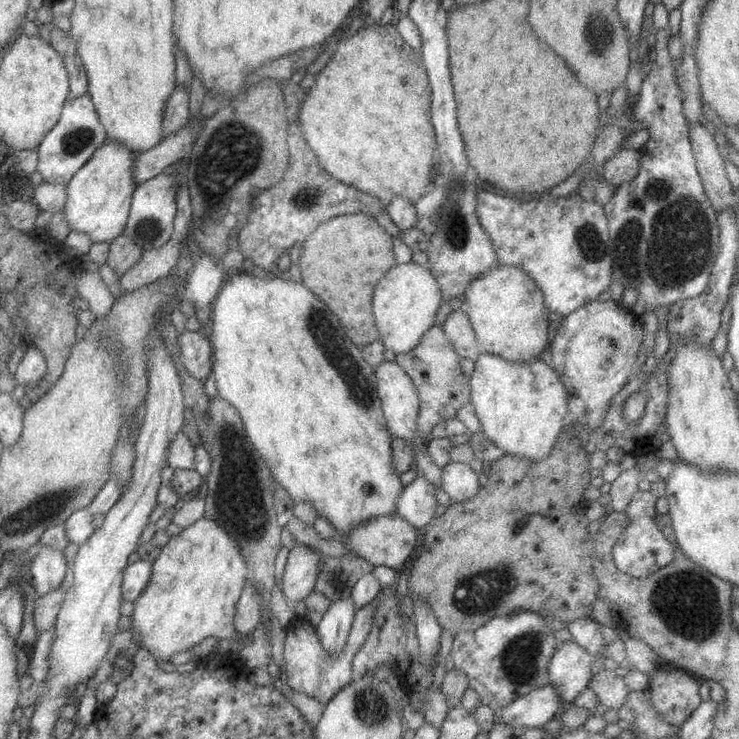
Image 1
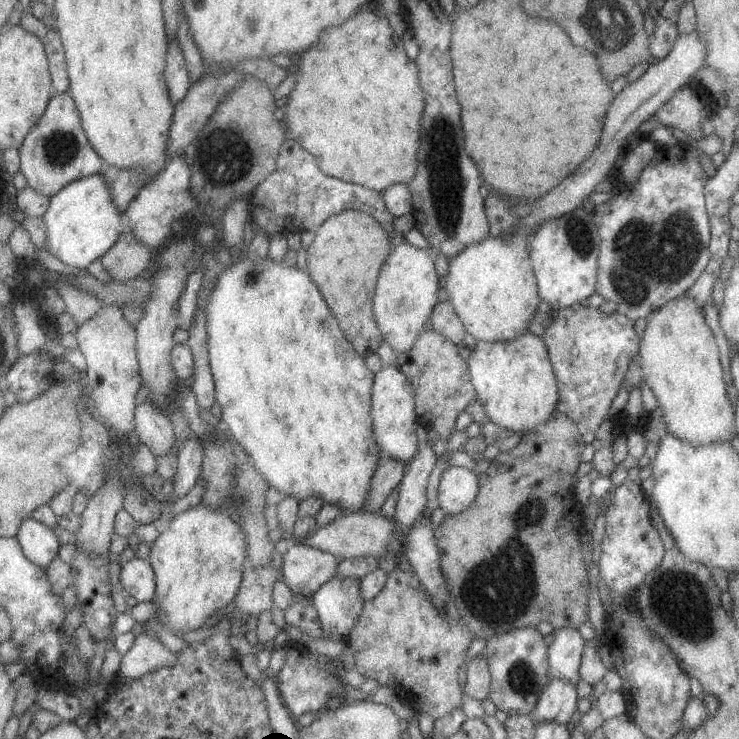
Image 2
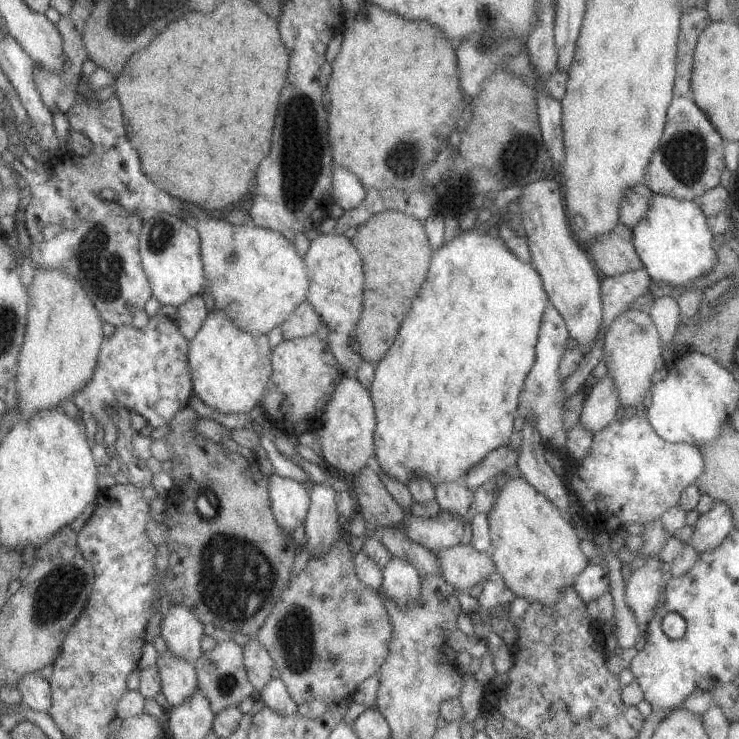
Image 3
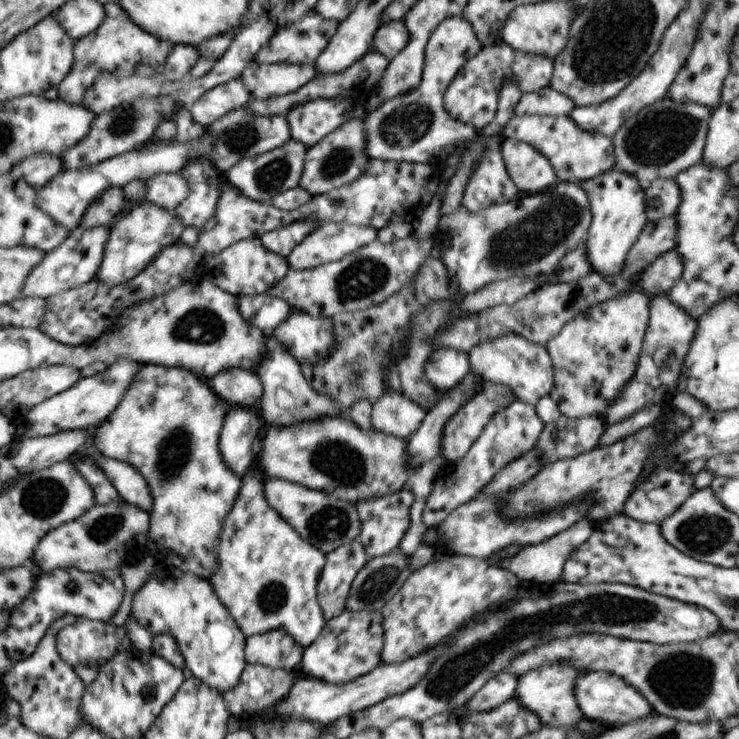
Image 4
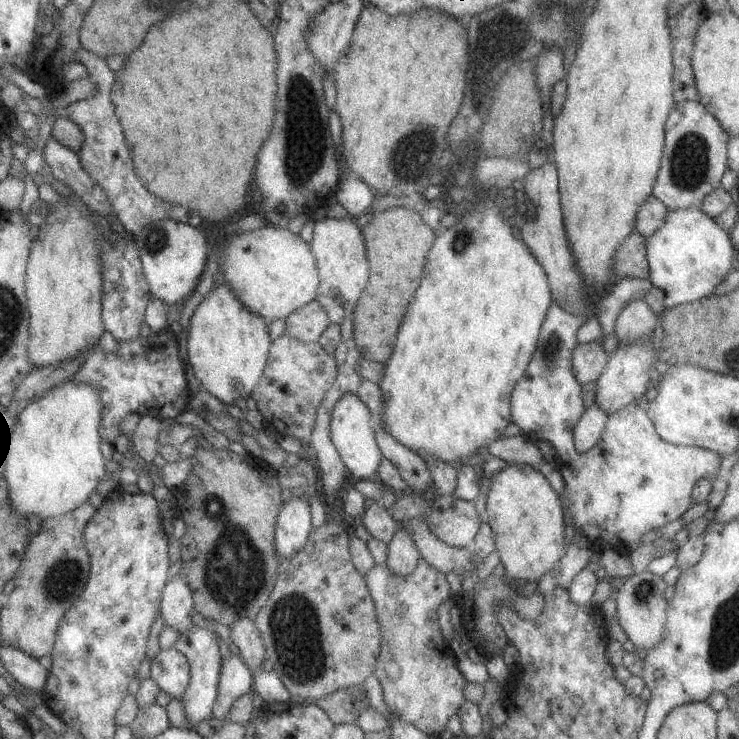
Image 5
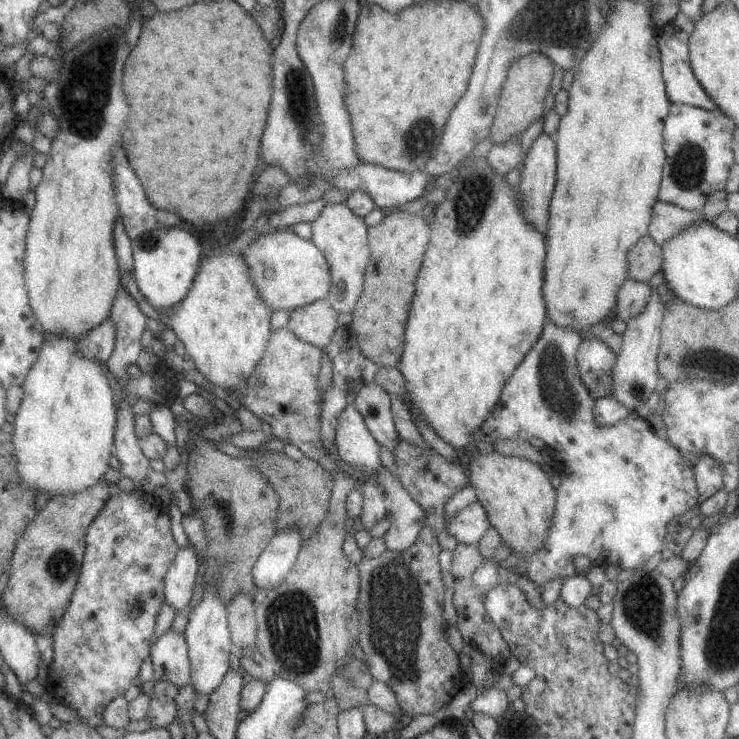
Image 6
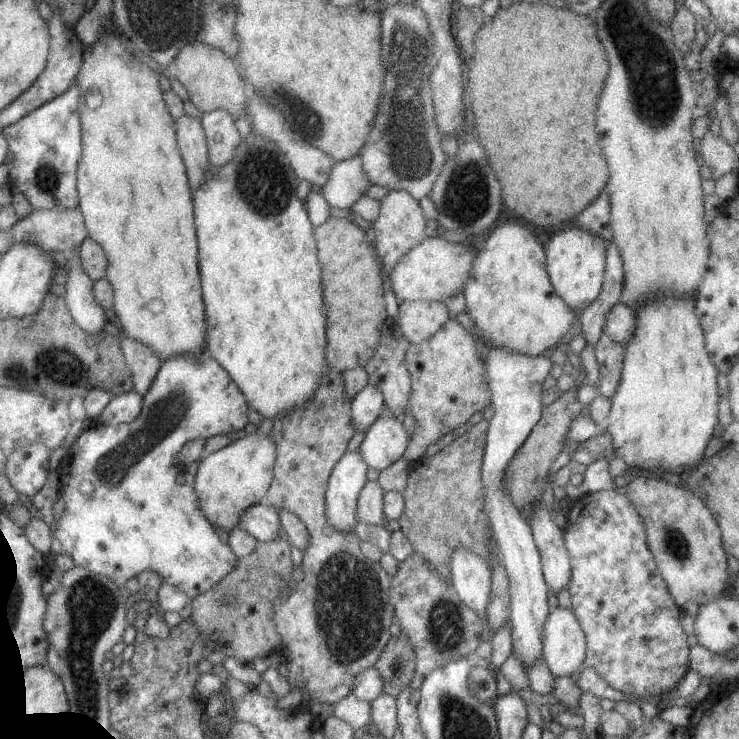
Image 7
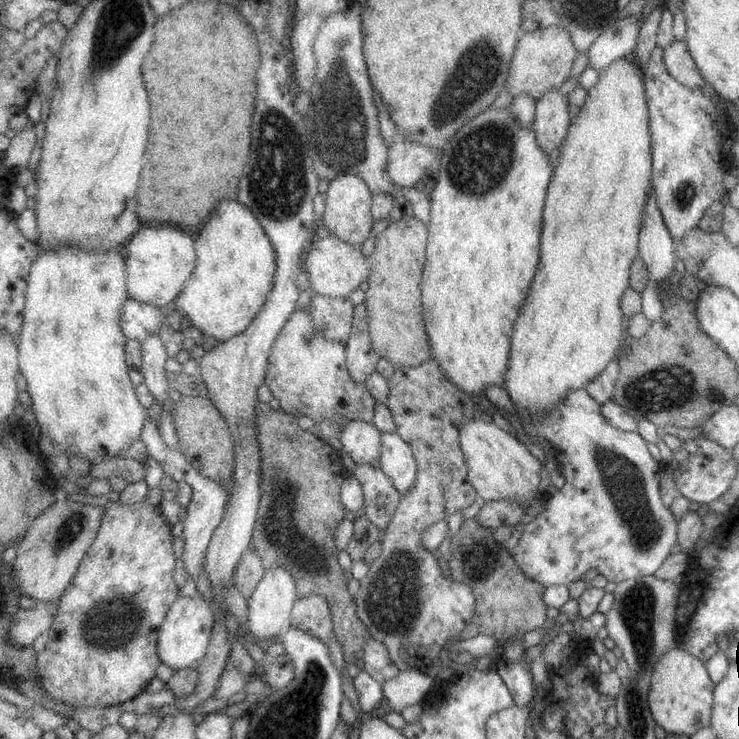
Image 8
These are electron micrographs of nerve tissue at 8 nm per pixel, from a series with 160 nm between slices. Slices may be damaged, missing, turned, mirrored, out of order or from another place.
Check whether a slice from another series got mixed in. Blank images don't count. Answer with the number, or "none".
4

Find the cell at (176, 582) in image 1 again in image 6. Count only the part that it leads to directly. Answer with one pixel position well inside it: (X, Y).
(520, 502)

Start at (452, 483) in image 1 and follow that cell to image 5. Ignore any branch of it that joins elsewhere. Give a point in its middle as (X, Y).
(293, 526)

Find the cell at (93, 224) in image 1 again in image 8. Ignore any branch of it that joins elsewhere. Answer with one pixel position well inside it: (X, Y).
(720, 314)

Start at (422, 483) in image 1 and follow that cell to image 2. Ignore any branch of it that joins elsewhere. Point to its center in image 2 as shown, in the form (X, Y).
(411, 505)

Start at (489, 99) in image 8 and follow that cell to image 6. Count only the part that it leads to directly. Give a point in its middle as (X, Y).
(406, 70)

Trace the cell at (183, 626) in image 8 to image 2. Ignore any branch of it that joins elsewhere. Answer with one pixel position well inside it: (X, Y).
(558, 702)

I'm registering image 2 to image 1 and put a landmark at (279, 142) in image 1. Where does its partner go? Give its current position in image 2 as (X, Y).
(285, 142)

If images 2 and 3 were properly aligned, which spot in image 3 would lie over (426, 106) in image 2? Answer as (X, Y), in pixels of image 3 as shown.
(312, 106)

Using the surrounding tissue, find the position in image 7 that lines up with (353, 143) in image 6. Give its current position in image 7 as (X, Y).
(385, 143)

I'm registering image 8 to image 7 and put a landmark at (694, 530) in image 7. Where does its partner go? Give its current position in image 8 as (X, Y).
(41, 543)

